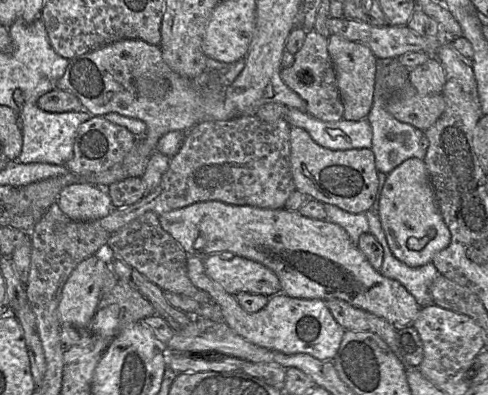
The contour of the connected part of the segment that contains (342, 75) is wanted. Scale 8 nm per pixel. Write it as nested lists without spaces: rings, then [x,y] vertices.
[[[336,34],[328,37],[328,52],[344,107],[343,118],[351,121],[367,119],[373,104],[378,58],[367,46]]]

